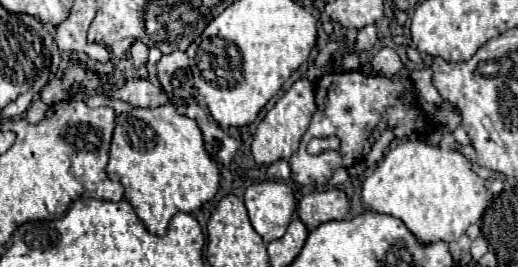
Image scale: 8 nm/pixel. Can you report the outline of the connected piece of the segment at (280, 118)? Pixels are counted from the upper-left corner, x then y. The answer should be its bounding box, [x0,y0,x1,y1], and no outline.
[252,79,316,165]

